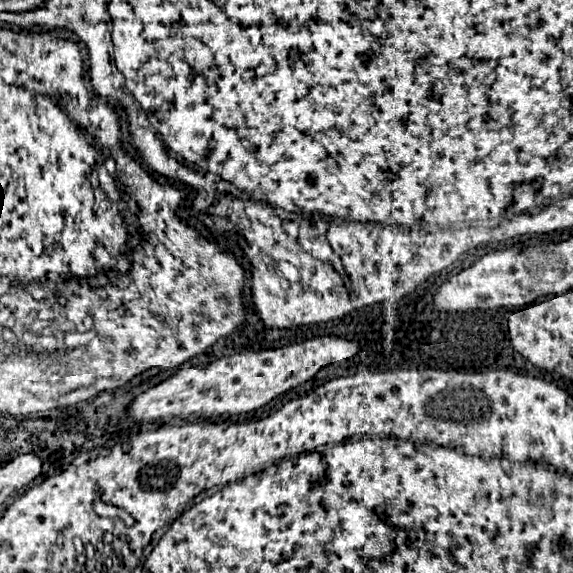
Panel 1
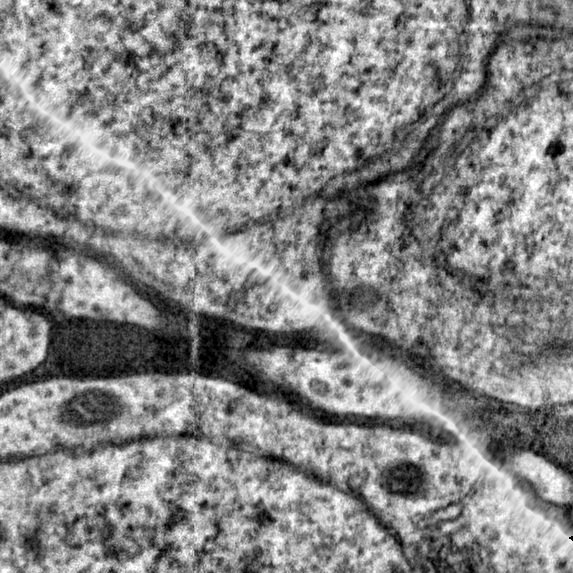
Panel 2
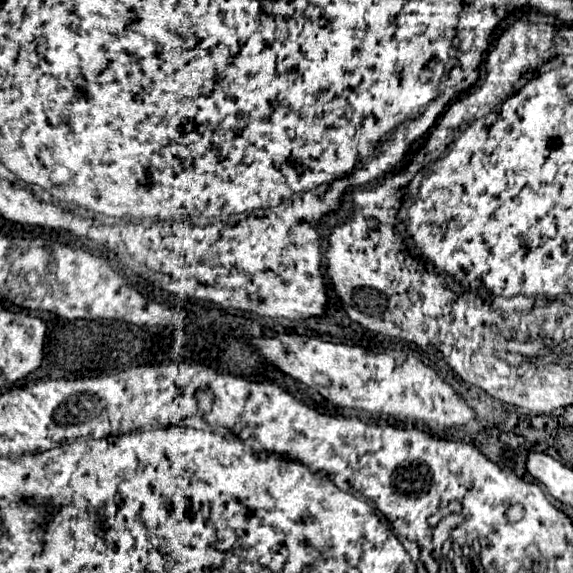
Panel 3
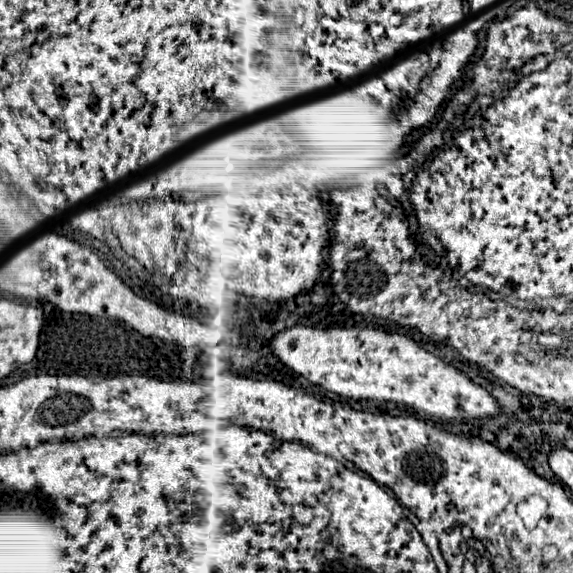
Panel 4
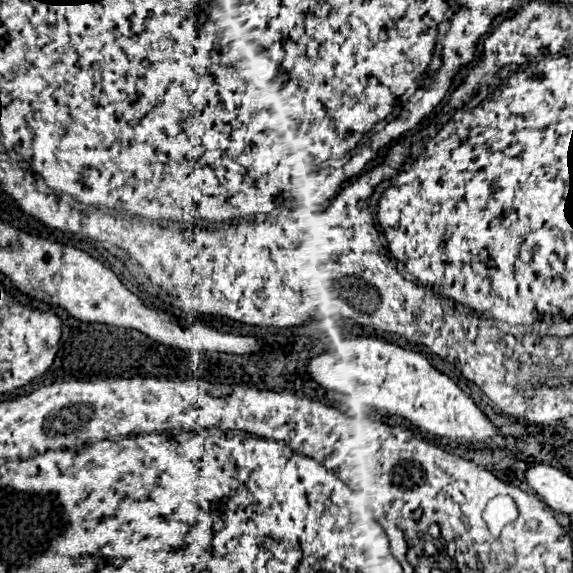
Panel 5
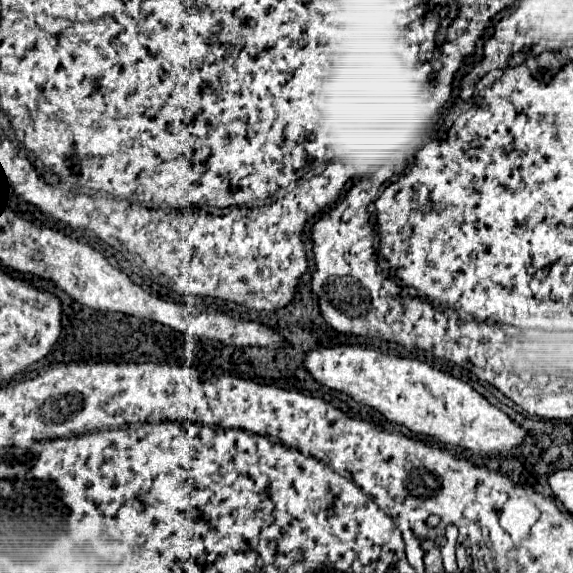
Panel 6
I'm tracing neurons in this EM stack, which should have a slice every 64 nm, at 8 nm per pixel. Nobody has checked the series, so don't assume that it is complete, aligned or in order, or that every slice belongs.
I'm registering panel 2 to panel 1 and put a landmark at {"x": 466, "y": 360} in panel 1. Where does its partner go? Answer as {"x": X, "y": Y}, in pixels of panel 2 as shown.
{"x": 90, "y": 368}

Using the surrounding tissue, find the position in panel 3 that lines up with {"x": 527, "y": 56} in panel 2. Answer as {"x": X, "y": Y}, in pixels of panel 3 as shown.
{"x": 527, "y": 53}

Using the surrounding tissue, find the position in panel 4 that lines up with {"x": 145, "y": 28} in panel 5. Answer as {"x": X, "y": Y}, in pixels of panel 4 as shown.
{"x": 141, "y": 34}

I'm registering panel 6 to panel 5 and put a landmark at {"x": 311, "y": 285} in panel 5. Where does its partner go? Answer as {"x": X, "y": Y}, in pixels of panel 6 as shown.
{"x": 298, "y": 275}

